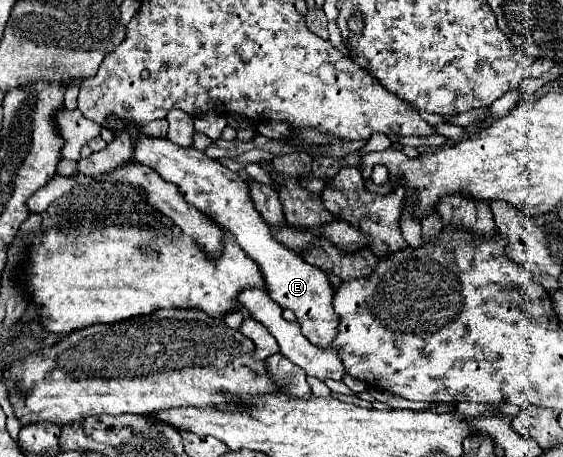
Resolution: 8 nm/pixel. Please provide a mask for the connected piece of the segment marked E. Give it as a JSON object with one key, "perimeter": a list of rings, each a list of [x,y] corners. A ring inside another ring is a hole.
{"perimeter":[[[107,118],[107,128],[113,132],[113,136],[131,134],[133,158],[157,170],[165,180],[177,184],[191,206],[211,216],[225,232],[229,232],[235,238],[235,242],[241,246],[241,250],[251,260],[257,262],[271,300],[277,302],[281,308],[289,308],[295,312],[301,332],[315,346],[329,348],[331,340],[337,334],[337,322],[339,322],[339,316],[335,316],[331,304],[333,302],[331,282],[319,268],[307,264],[301,256],[297,256],[293,250],[289,250],[287,246],[275,240],[273,228],[265,224],[261,214],[255,210],[255,204],[251,202],[249,186],[239,178],[239,174],[231,172],[219,160],[209,158],[201,150],[175,146],[169,138],[147,138],[147,134],[141,134],[141,124],[123,122],[119,118]]]}

